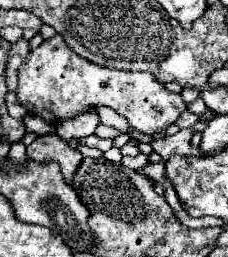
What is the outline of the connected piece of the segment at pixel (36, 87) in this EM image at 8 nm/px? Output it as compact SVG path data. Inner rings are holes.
M59 34L29 52L27 60L19 68L17 96L21 104L27 104L31 114L49 120L71 118L83 108L109 106L125 116L135 130L151 136L171 126L185 108L199 116L207 112L207 106L201 98L187 106L181 96L169 92L165 84L161 84L149 72L123 72L91 64L89 60L73 52Z

